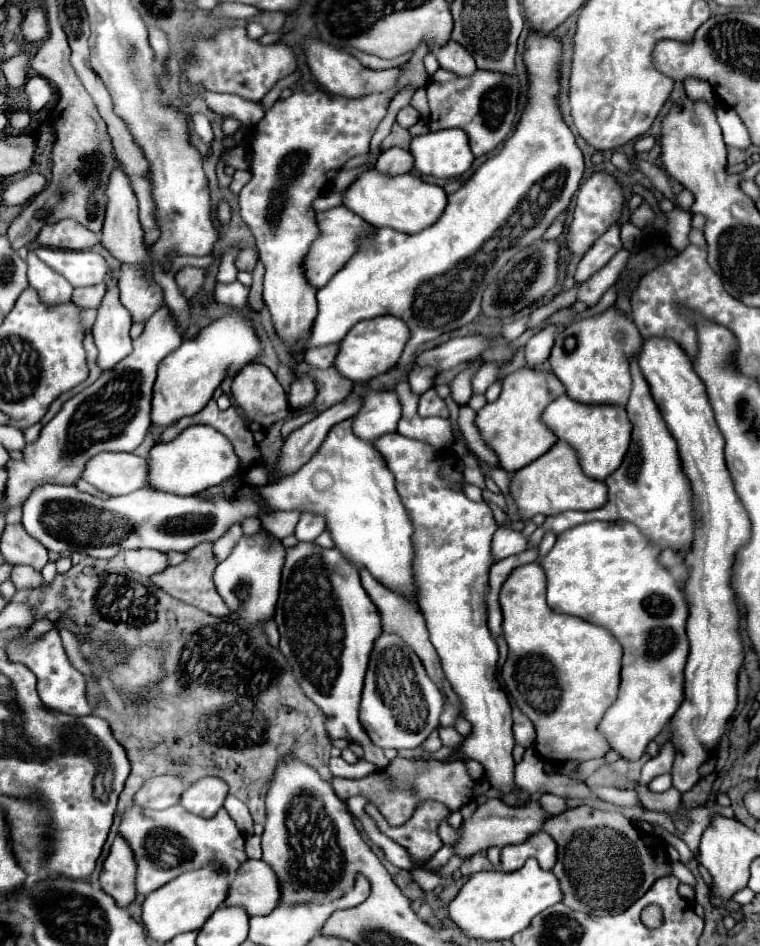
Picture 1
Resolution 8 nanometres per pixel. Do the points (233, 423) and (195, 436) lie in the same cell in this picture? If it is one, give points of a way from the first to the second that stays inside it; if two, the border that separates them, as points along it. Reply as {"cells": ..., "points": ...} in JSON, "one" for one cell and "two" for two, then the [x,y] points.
{"cells":"two","points":[[160,441],[170,442],[181,434],[183,430],[194,425],[212,426],[231,440],[235,452],[240,458],[240,465],[243,471]]}

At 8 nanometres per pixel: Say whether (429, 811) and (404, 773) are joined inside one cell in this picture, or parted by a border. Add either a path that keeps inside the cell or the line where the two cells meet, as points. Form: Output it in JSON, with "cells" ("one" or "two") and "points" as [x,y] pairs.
{"cells":"two","points":[[368,803],[374,804],[392,827],[399,827],[408,822],[417,806],[426,801],[444,804],[444,807],[447,807],[451,812]]}

